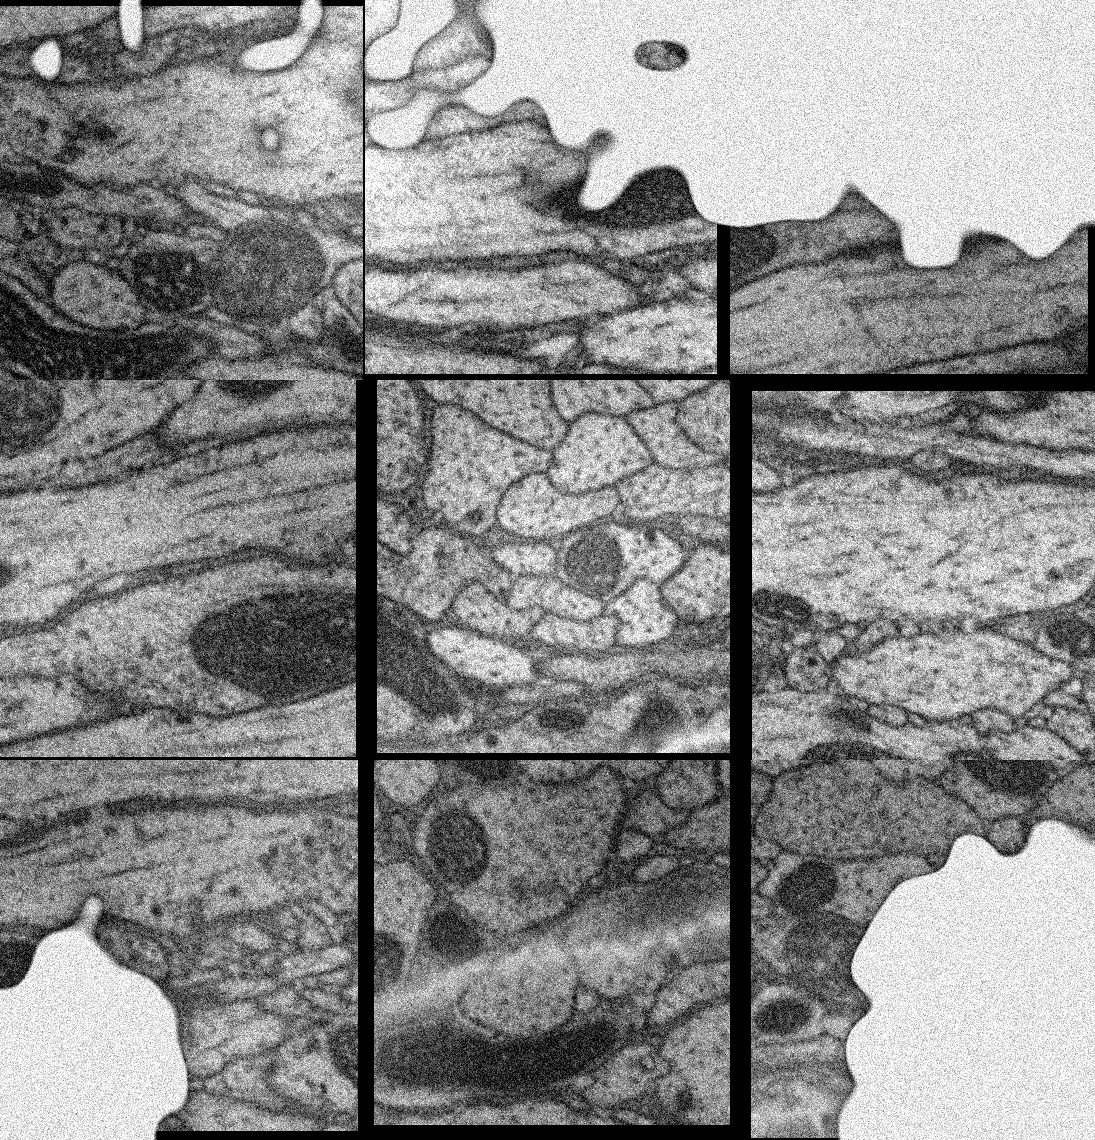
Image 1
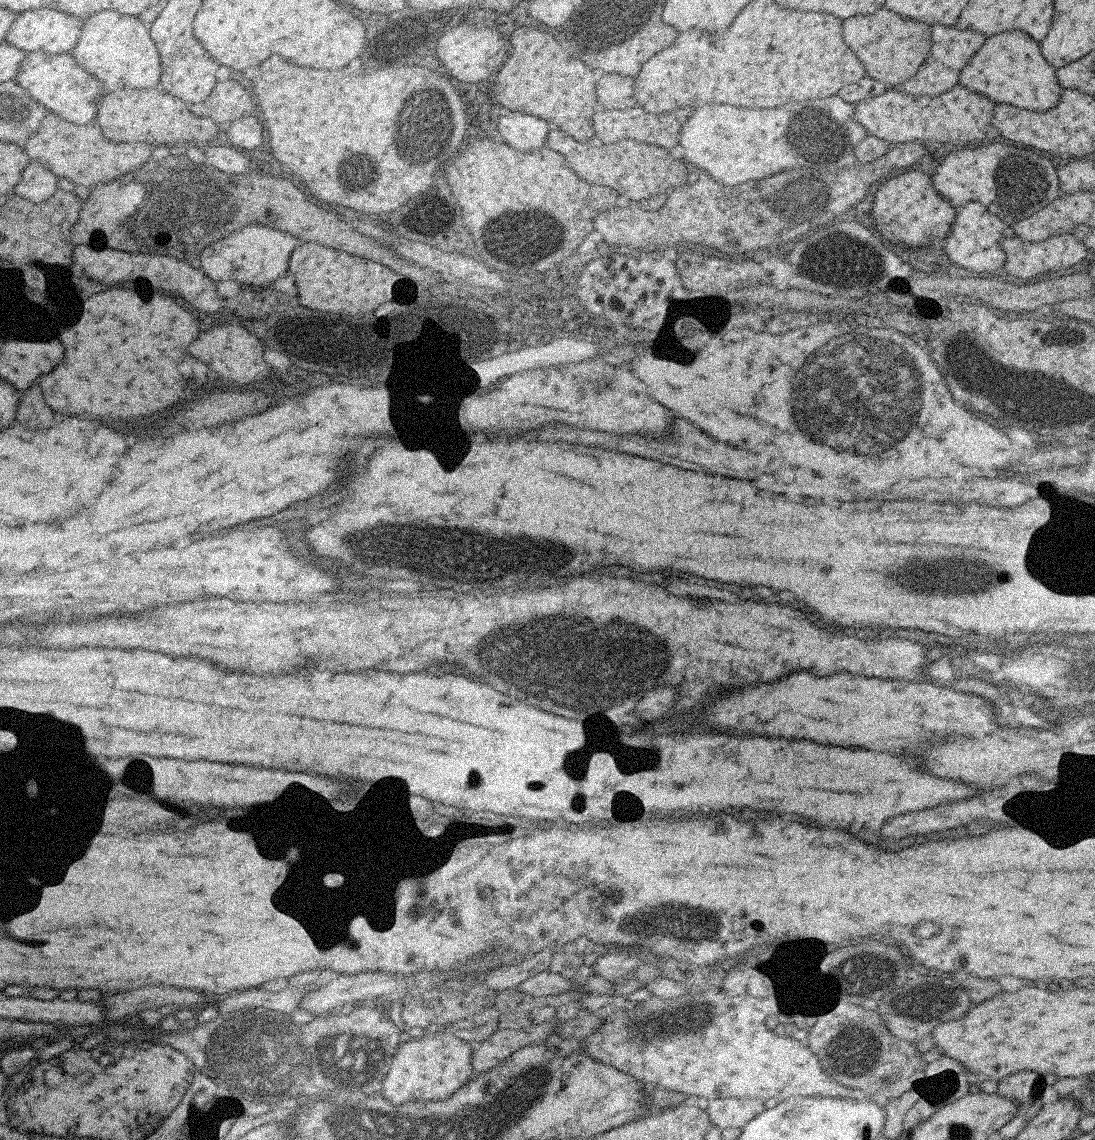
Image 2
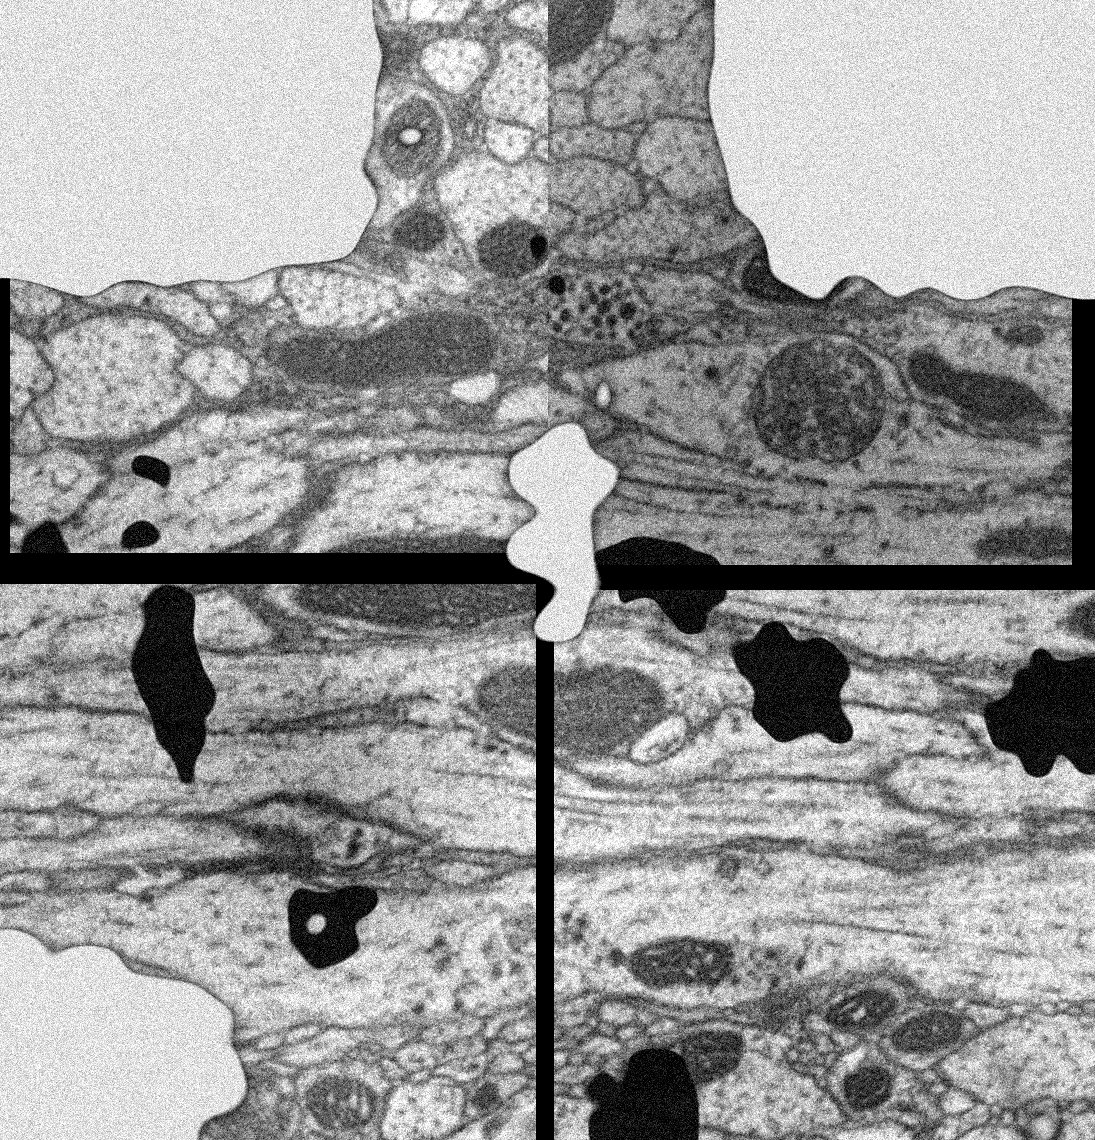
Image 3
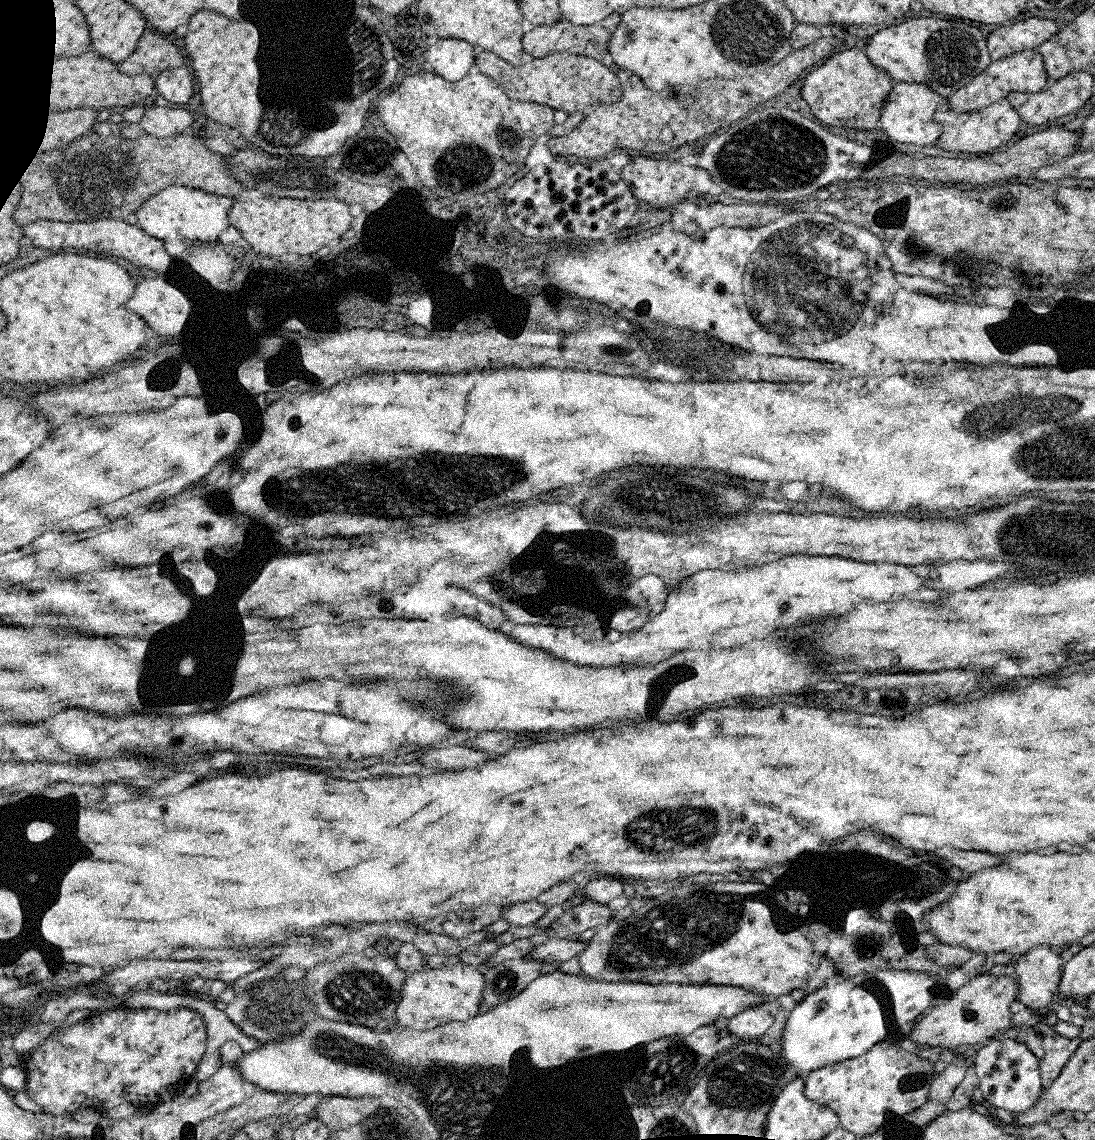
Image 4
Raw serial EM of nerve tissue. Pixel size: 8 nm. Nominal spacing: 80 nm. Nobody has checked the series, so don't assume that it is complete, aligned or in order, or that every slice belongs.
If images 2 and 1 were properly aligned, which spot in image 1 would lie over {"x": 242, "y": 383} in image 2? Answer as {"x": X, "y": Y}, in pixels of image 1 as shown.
{"x": 628, "y": 1097}

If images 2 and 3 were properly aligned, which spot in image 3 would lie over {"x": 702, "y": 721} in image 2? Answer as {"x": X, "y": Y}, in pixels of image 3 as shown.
{"x": 707, "y": 760}

